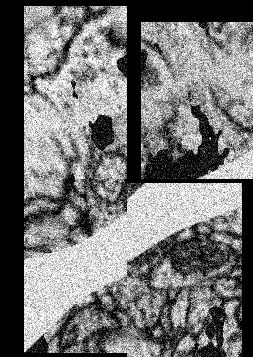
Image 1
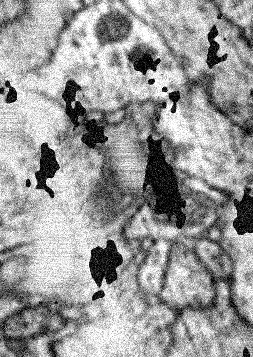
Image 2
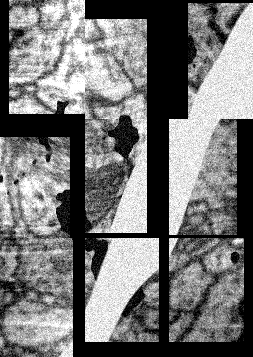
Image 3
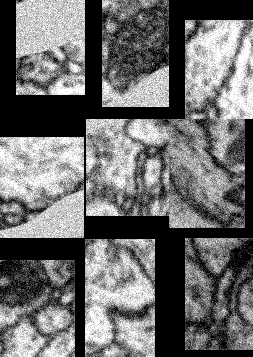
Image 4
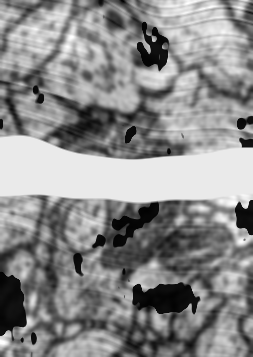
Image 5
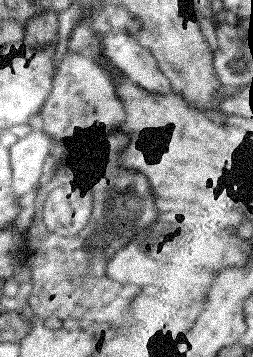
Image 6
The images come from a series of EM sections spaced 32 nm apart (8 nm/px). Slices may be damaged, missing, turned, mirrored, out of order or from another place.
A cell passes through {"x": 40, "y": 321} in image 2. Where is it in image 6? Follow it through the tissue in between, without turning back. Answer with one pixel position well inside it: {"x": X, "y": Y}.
{"x": 11, "y": 328}

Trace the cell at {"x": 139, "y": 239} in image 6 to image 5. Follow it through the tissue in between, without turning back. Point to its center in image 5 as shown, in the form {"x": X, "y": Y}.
{"x": 190, "y": 254}

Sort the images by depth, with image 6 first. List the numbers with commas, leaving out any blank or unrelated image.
6, 3, 4, 5, 1, 2

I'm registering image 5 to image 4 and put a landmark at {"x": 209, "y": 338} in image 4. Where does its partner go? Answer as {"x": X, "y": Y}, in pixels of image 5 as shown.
{"x": 34, "y": 263}

